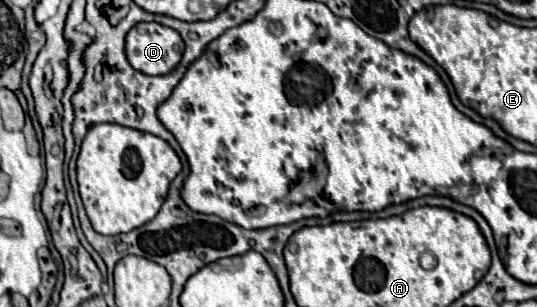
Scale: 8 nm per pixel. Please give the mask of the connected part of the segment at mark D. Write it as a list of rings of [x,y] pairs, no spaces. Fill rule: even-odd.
[[[138,23],[128,31],[124,51],[136,71],[164,75],[180,63],[184,41],[178,31],[160,23]]]

